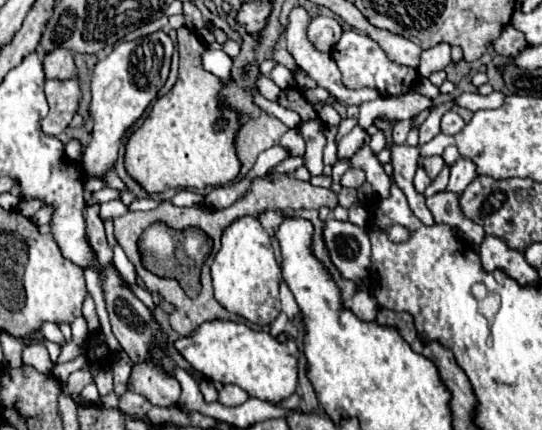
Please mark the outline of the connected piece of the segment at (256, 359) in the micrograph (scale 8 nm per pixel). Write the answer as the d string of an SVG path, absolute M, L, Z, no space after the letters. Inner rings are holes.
M212 321L200 325L192 337L178 339L174 347L206 379L238 385L250 397L268 403L288 399L298 387L298 347L292 339L282 345L266 331L252 331L250 327L232 321Z

